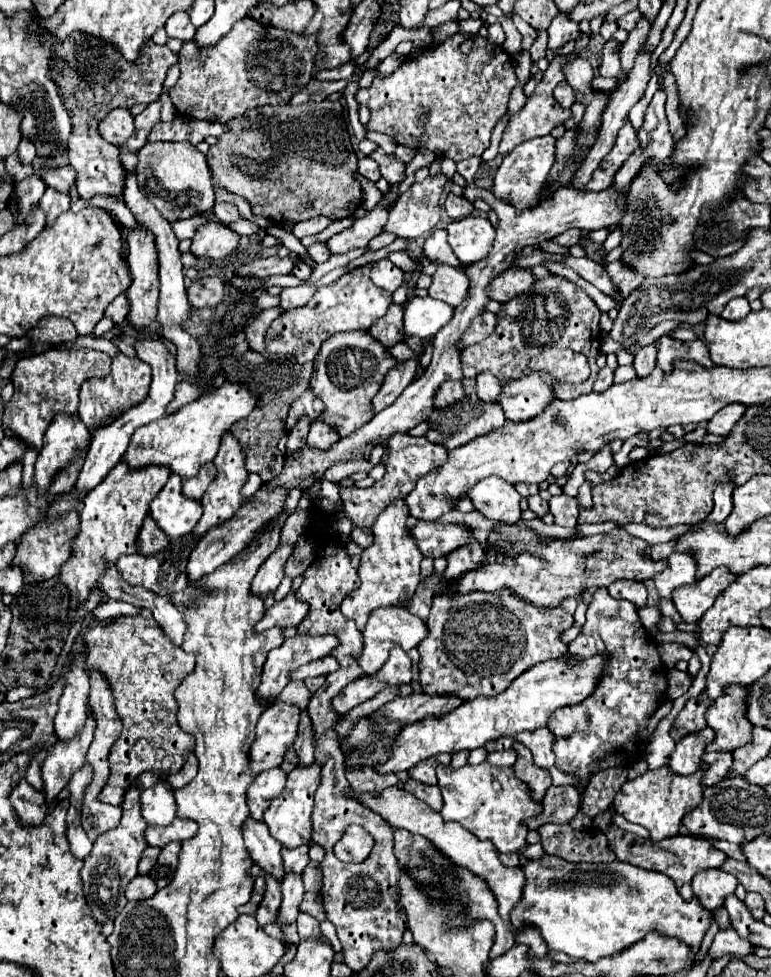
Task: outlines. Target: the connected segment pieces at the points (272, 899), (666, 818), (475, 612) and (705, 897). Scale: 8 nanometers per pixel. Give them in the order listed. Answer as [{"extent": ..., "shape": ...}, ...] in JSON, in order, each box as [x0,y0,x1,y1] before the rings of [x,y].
[{"extent":[248,864,280,926],"shape":[[[252,864],[252,868],[248,870],[248,874],[252,878],[262,876],[266,880],[266,892],[264,892],[262,904],[258,906],[256,920],[258,920],[260,926],[270,924],[270,922],[274,922],[274,918],[278,914],[278,906],[280,906],[280,882],[278,882],[278,878],[274,878],[272,874],[268,874],[264,868],[260,868],[258,864]]]},{"extent":[614,766,706,842],"shape":[[[664,766],[660,770],[646,772],[644,776],[636,778],[636,780],[628,780],[614,798],[616,812],[622,814],[628,822],[644,826],[650,832],[652,842],[660,842],[662,838],[676,836],[680,832],[682,818],[688,812],[692,812],[696,806],[702,804],[702,794],[704,794],[702,776],[704,776],[704,772],[706,770],[702,768],[694,774],[680,776],[680,774],[674,774],[668,766]]]},{"extent":[418,588,576,702],"shape":[[[506,588],[496,592],[472,590],[468,594],[442,590],[434,594],[428,638],[418,646],[422,692],[458,696],[464,702],[478,696],[496,696],[530,666],[568,656],[568,644],[560,636],[574,624],[576,604],[574,598],[566,598],[556,608],[534,606]]]},{"extent":[692,868,738,910],"shape":[[[710,868],[702,870],[694,876],[692,880],[692,890],[698,896],[698,900],[708,908],[716,910],[724,906],[724,898],[728,894],[734,894],[738,886],[738,880],[732,878],[732,874],[720,870],[720,868]]]}]

